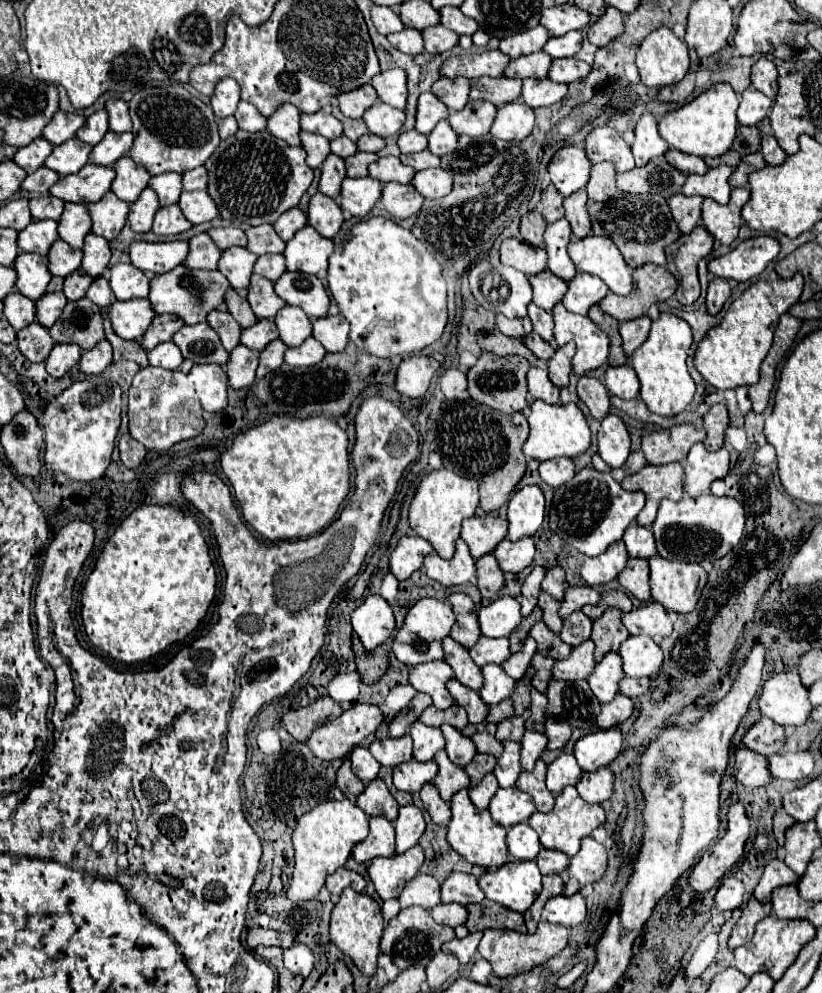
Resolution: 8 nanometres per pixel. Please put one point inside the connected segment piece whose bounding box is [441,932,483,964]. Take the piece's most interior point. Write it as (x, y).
(464, 948)

